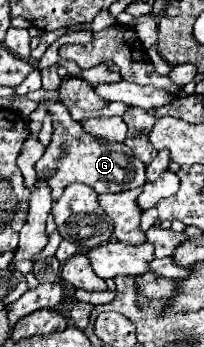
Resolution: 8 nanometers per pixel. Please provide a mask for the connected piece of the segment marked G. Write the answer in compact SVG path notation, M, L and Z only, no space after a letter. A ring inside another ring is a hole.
M44 101L42 105L48 105L48 113L52 113L54 132L50 144L46 147L46 153L36 163L36 171L40 173L40 169L56 169L56 177L48 179L48 185L52 185L54 199L58 199L70 183L86 183L94 187L96 193L120 193L124 189L142 187L146 183L146 165L134 157L130 147L126 147L124 143L98 141L94 135L86 133L80 123L72 121L68 109L64 109L60 101Z

